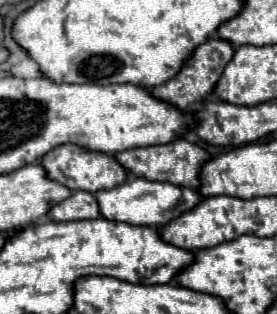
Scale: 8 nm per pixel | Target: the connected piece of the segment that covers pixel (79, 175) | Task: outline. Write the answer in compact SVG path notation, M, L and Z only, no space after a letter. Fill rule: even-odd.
M62 144L52 148L44 158L42 166L48 172L48 176L70 190L86 190L86 192L98 192L98 190L108 190L114 188L116 184L124 184L128 180L128 170L120 166L120 162L112 154L104 152L92 152L76 144Z

